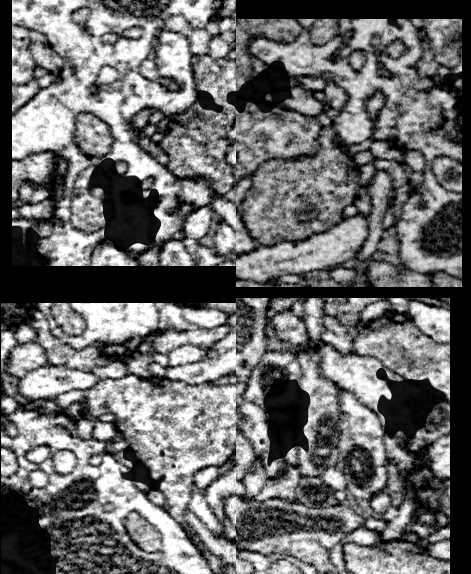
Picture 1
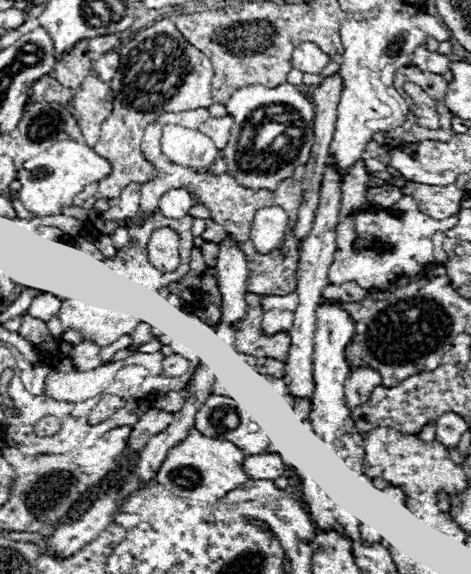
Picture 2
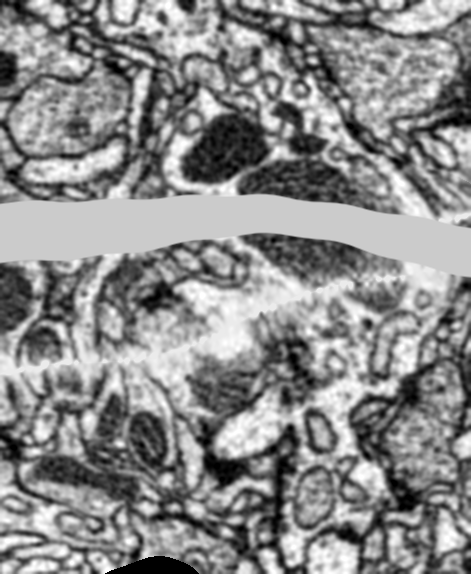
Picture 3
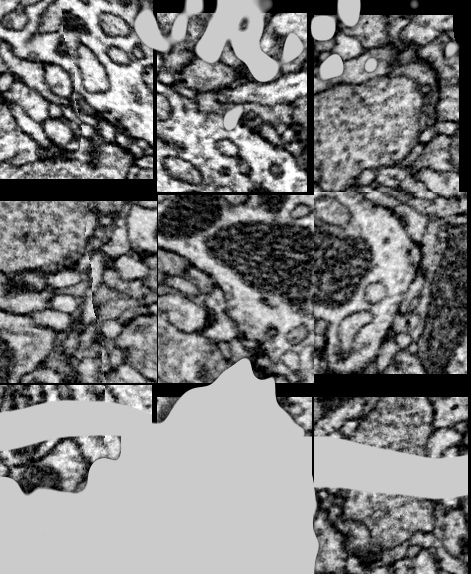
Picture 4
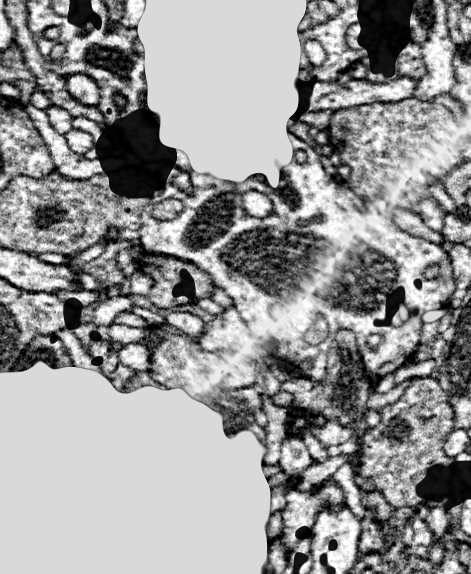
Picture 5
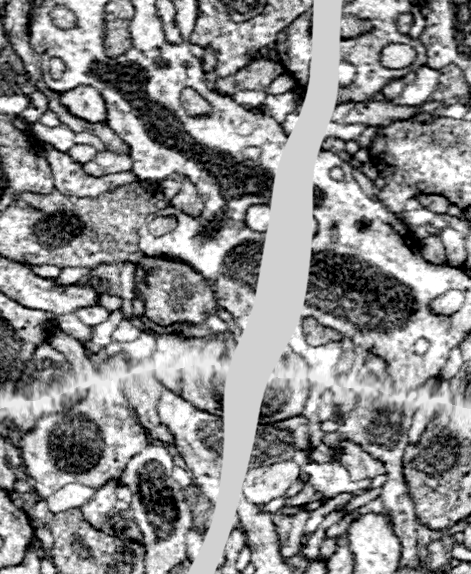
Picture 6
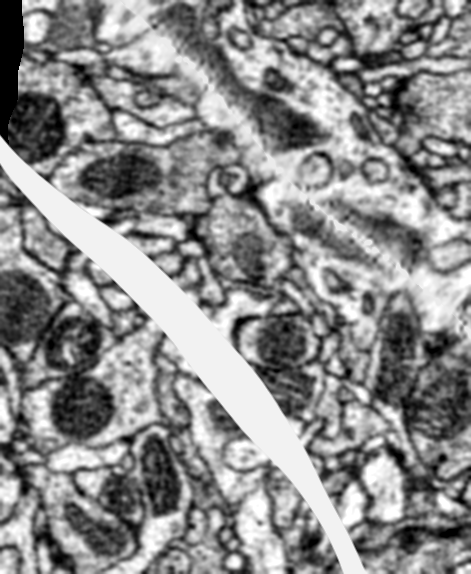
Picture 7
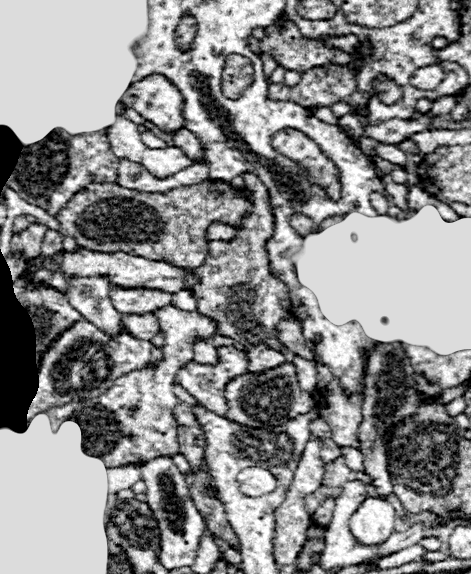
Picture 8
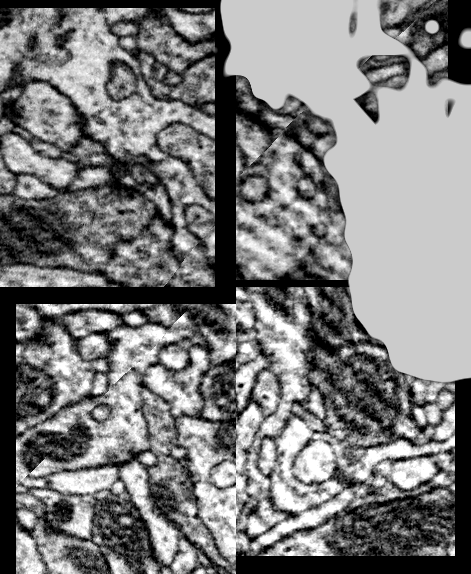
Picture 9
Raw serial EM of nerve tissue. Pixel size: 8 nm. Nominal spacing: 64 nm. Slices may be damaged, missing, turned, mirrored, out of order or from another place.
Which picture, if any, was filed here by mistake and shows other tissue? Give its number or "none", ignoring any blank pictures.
2

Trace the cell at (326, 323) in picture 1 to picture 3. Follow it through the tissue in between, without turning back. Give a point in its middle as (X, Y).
(111, 323)

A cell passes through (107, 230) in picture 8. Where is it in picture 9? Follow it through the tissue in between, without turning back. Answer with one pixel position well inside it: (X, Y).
(80, 229)

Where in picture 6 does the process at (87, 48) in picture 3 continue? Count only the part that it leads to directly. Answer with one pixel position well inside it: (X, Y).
(81, 153)

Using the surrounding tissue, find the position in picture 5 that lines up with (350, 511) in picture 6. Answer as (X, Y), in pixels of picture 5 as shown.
(317, 483)

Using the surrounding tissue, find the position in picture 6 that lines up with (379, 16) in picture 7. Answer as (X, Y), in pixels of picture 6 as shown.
(355, 69)

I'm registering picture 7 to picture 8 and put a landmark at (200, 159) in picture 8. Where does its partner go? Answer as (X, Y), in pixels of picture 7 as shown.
(203, 109)

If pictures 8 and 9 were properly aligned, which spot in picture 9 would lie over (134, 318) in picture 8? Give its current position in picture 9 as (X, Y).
(72, 341)

